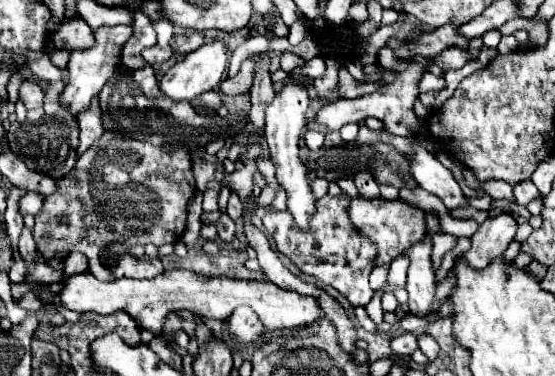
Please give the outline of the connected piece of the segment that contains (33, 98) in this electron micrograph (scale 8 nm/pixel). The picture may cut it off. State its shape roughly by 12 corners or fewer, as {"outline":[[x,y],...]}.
{"outline":[[24,80],[20,98],[26,108],[42,108],[44,92],[38,84]]}

